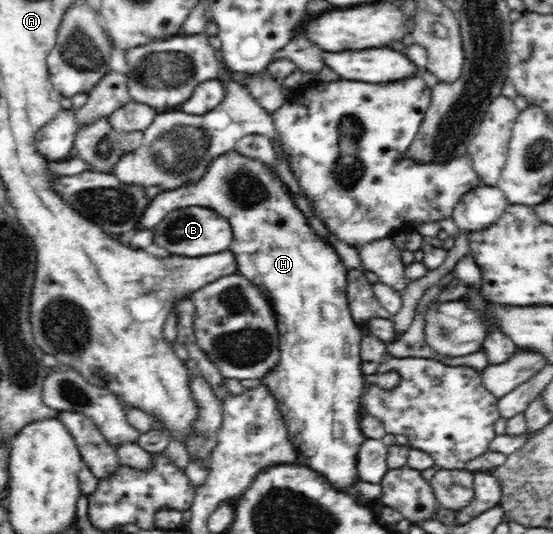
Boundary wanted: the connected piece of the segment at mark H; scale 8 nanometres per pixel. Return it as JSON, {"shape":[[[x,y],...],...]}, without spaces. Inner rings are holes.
{"shape":[[[231,150],[231,152],[227,152],[227,154],[221,154],[221,156],[215,156],[215,160],[211,160],[211,164],[207,164],[207,168],[205,168],[205,169],[204,169],[204,170],[203,170],[203,171],[201,171],[201,172],[200,172],[200,173],[202,173],[202,172],[203,172],[203,178],[201,178],[201,180],[199,180],[199,182],[197,182],[197,180],[195,180],[195,182],[191,182],[191,184],[185,184],[185,185],[184,185],[184,186],[181,186],[181,188],[175,188],[175,190],[165,190],[165,191],[161,191],[161,192],[160,192],[160,193],[158,193],[158,194],[157,194],[157,195],[156,195],[156,196],[155,196],[155,197],[154,197],[154,199],[153,199],[153,200],[150,200],[150,203],[149,203],[149,204],[148,204],[148,205],[147,205],[147,206],[146,206],[146,209],[145,209],[145,210],[144,210],[144,213],[143,213],[143,216],[140,216],[140,221],[139,221],[139,224],[138,224],[138,227],[137,227],[137,228],[136,228],[136,230],[145,230],[145,228],[150,228],[150,229],[153,229],[153,228],[154,228],[154,227],[156,227],[156,226],[157,226],[157,224],[159,224],[159,222],[161,222],[161,220],[163,220],[163,218],[165,218],[165,216],[167,216],[167,214],[169,214],[169,212],[171,212],[171,211],[174,211],[174,210],[175,210],[175,209],[177,209],[177,208],[179,208],[179,209],[180,209],[180,208],[185,208],[185,207],[188,207],[188,206],[198,206],[198,207],[207,207],[207,208],[210,208],[210,209],[213,209],[213,210],[215,210],[215,211],[217,211],[217,212],[218,212],[218,213],[219,213],[219,214],[220,214],[220,215],[221,215],[221,216],[224,216],[224,217],[225,217],[225,218],[226,218],[226,219],[227,219],[227,220],[228,220],[228,221],[229,221],[229,224],[230,224],[230,225],[231,225],[231,226],[232,226],[232,230],[233,230],[233,240],[232,240],[232,242],[231,242],[231,245],[230,245],[230,249],[229,249],[229,250],[230,250],[230,252],[231,252],[231,253],[233,253],[233,255],[234,255],[234,257],[235,257],[235,260],[236,260],[236,263],[237,263],[237,273],[239,273],[239,274],[240,274],[240,275],[241,275],[241,276],[244,276],[244,277],[245,277],[245,278],[247,278],[247,280],[250,280],[250,281],[251,281],[251,282],[252,282],[252,283],[253,283],[253,284],[254,284],[254,285],[255,285],[255,286],[257,286],[257,288],[261,288],[261,289],[262,289],[262,293],[263,293],[263,294],[264,294],[264,295],[265,295],[265,296],[266,296],[266,297],[267,297],[267,298],[268,298],[268,299],[269,299],[269,300],[270,300],[270,303],[271,303],[271,306],[272,306],[272,307],[273,307],[273,312],[274,312],[274,313],[275,313],[275,316],[276,316],[276,319],[277,319],[277,328],[278,328],[278,333],[279,333],[279,350],[280,350],[280,359],[279,359],[279,362],[278,362],[278,364],[277,364],[277,366],[276,366],[276,367],[275,367],[275,368],[273,368],[273,370],[270,370],[270,371],[269,371],[269,372],[268,372],[268,373],[267,373],[267,374],[266,374],[266,375],[265,375],[265,376],[264,376],[264,377],[263,377],[263,378],[262,378],[262,379],[260,379],[260,382],[261,382],[261,383],[262,383],[262,384],[263,384],[263,385],[265,385],[265,386],[267,386],[267,387],[268,387],[268,391],[269,391],[269,392],[270,392],[270,393],[271,393],[271,394],[272,394],[272,395],[273,395],[273,396],[274,396],[274,397],[275,397],[275,400],[276,400],[276,401],[277,401],[277,404],[278,404],[278,407],[279,407],[279,410],[280,410],[280,413],[281,413],[281,416],[282,416],[282,419],[283,419],[283,420],[284,420],[284,423],[285,423],[285,426],[286,426],[286,427],[287,427],[287,434],[288,434],[288,437],[289,437],[289,438],[290,438],[290,441],[291,441],[291,443],[293,443],[293,447],[295,447],[295,449],[297,449],[297,455],[299,455],[299,458],[300,458],[300,459],[299,459],[299,460],[298,460],[298,462],[297,462],[297,463],[296,463],[296,464],[297,464],[297,465],[299,465],[299,466],[303,466],[303,467],[307,467],[307,468],[310,468],[310,470],[313,470],[313,471],[314,471],[314,472],[317,472],[317,473],[319,473],[319,474],[321,474],[321,475],[322,475],[322,476],[323,476],[323,477],[324,477],[324,478],[325,478],[325,479],[326,479],[326,480],[327,480],[327,483],[329,483],[329,485],[331,485],[331,487],[333,487],[333,488],[335,488],[335,489],[339,489],[339,491],[343,491],[343,493],[349,493],[349,494],[352,494],[352,496],[354,496],[354,497],[355,497],[355,498],[357,498],[357,499],[359,499],[359,497],[357,497],[357,496],[355,496],[355,495],[353,495],[353,493],[350,493],[350,489],[351,489],[351,488],[352,488],[352,487],[353,487],[353,486],[354,486],[354,485],[355,485],[355,484],[356,484],[356,483],[357,483],[357,482],[358,482],[358,481],[359,481],[359,480],[360,480],[360,477],[359,477],[359,474],[358,474],[358,471],[357,471],[357,456],[358,456],[358,455],[359,455],[359,449],[361,449],[361,446],[362,446],[362,445],[363,445],[363,442],[365,442],[365,439],[366,439],[366,437],[365,437],[365,435],[364,435],[364,434],[363,434],[363,432],[362,432],[362,431],[361,431],[361,427],[360,427],[360,425],[359,425],[359,408],[361,408],[361,404],[362,404],[362,395],[363,395],[363,391],[364,391],[364,389],[365,389],[365,382],[364,382],[364,379],[363,379],[363,374],[362,374],[362,371],[361,371],[361,363],[362,363],[362,359],[361,359],[361,356],[360,356],[360,342],[361,342],[361,339],[362,339],[362,331],[361,331],[361,330],[360,330],[360,328],[359,328],[359,327],[358,327],[358,326],[357,326],[357,325],[356,325],[356,324],[355,324],[355,321],[354,321],[354,320],[353,320],[353,317],[352,317],[352,314],[351,314],[351,311],[350,311],[350,308],[349,308],[349,305],[348,305],[348,298],[347,298],[347,295],[346,295],[346,288],[347,288],[347,272],[348,272],[348,271],[347,271],[347,269],[346,269],[346,268],[345,268],[345,265],[343,265],[343,262],[342,262],[342,261],[341,261],[341,259],[339,259],[339,255],[337,255],[337,252],[336,252],[336,250],[335,250],[335,249],[334,249],[334,248],[333,248],[333,246],[331,246],[331,244],[330,244],[330,243],[329,243],[329,242],[328,242],[328,240],[323,240],[323,239],[321,239],[321,237],[320,237],[320,236],[317,236],[317,233],[316,233],[316,232],[315,232],[315,231],[314,231],[314,229],[313,229],[313,228],[312,228],[312,226],[311,226],[311,225],[310,225],[310,223],[309,223],[309,222],[308,222],[308,220],[306,220],[306,217],[305,217],[305,216],[304,216],[304,213],[303,213],[303,212],[302,212],[302,210],[299,210],[299,209],[298,209],[298,208],[297,208],[297,207],[296,207],[296,206],[295,206],[295,203],[294,203],[294,200],[293,200],[293,199],[292,199],[292,196],[291,196],[291,195],[290,195],[290,194],[291,194],[291,192],[290,192],[290,191],[289,191],[289,190],[288,190],[288,188],[287,188],[287,187],[286,187],[286,186],[285,186],[285,185],[284,185],[284,184],[283,184],[283,182],[281,182],[281,180],[280,180],[280,179],[279,179],[279,176],[278,176],[278,175],[277,175],[277,173],[276,173],[276,172],[275,172],[275,170],[274,170],[274,168],[267,168],[267,167],[266,167],[266,166],[265,166],[265,165],[264,165],[264,164],[262,164],[262,162],[259,162],[259,161],[258,161],[258,160],[257,160],[257,159],[256,159],[256,158],[249,158],[249,157],[248,157],[248,156],[243,156],[243,155],[242,155],[242,154],[239,154],[239,153],[238,153],[238,152],[237,152],[237,151],[236,151],[236,150]]]}

